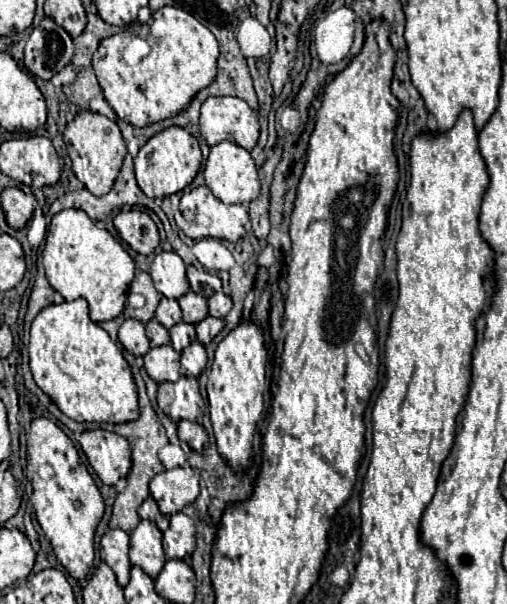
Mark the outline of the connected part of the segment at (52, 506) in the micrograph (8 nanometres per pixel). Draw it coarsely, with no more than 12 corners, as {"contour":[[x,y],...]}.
{"contour":[[49,418],[27,432],[37,522],[69,576],[95,558],[103,498]]}

